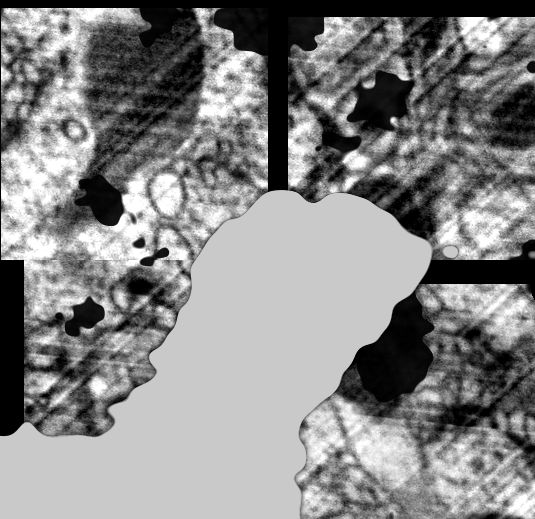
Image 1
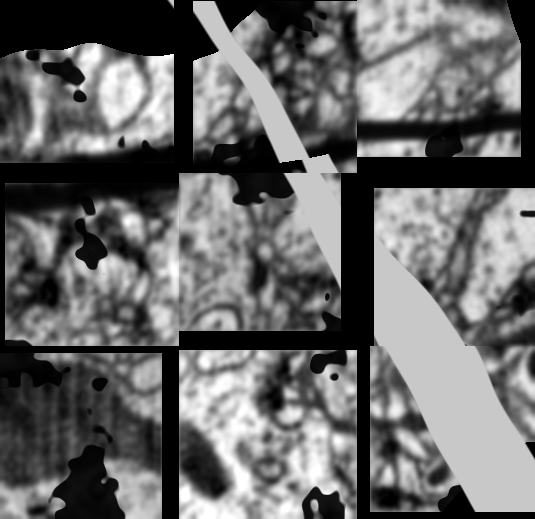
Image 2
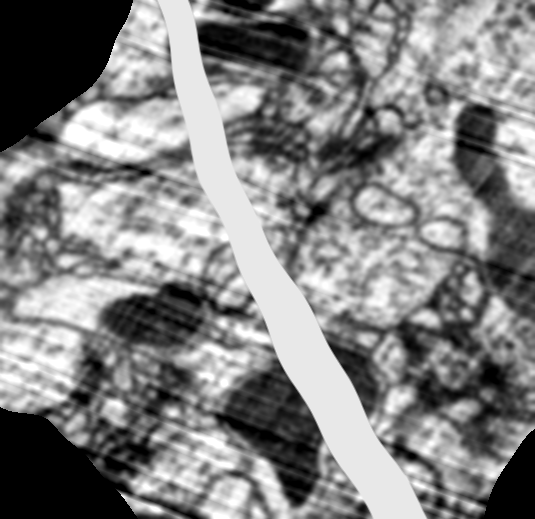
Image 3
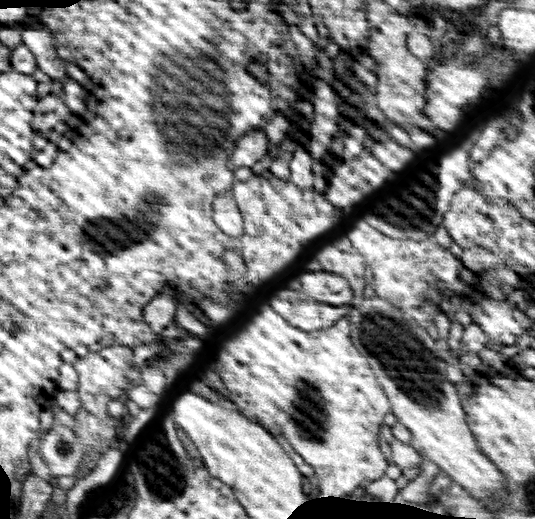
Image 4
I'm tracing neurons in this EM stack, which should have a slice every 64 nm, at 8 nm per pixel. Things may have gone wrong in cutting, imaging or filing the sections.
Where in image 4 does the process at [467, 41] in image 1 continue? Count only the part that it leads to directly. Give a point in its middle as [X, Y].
[525, 31]

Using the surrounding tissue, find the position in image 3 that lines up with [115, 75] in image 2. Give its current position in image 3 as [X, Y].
[221, 505]

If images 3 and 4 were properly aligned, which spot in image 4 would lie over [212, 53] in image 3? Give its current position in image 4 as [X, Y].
[174, 469]

